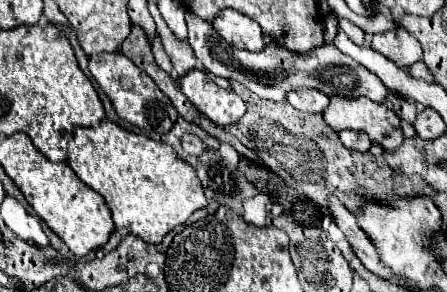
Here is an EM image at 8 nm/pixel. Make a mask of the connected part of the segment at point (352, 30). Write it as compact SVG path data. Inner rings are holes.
M340 18L340 28L348 34L350 40L354 40L358 46L362 46L362 42L364 42L364 32L362 32L356 24L352 24L348 18Z

